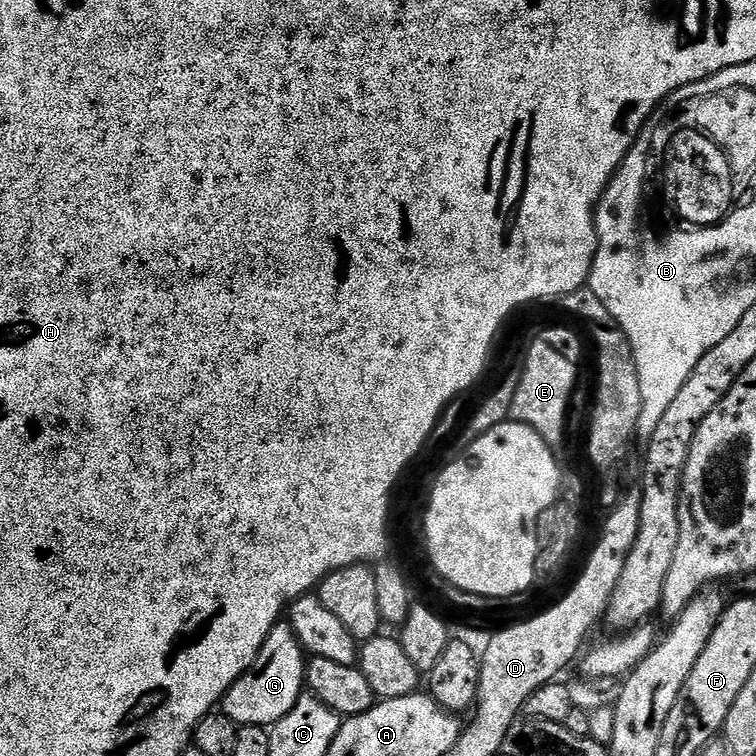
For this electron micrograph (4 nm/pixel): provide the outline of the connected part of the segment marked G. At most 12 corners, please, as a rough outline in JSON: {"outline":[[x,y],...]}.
{"outline":[[275,624],[224,695],[238,725],[268,728],[305,695],[304,647]]}

